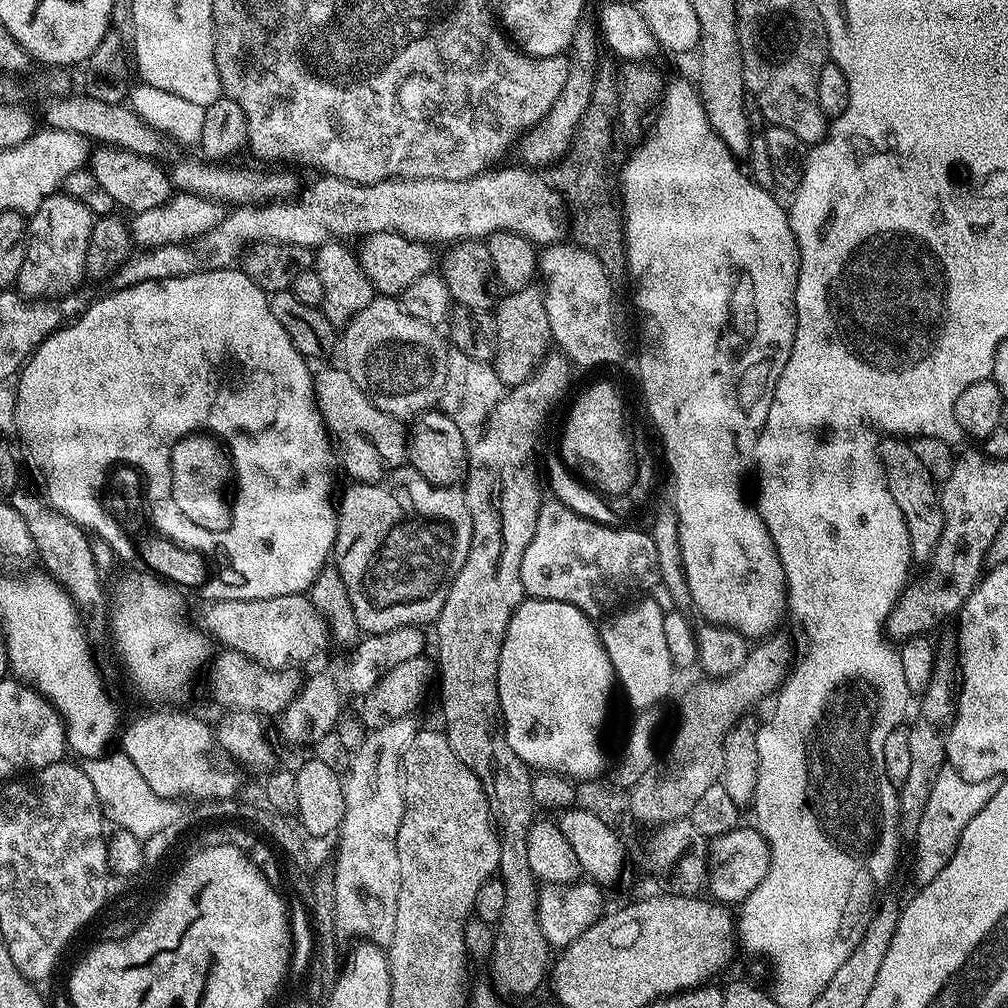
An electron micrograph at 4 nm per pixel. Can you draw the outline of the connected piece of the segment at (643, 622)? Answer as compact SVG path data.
M652 598L637 599L632 602L637 604L629 603L613 611L603 621L605 624L601 623L598 628L600 640L604 643L612 669L616 672L619 691L624 691L625 698L636 710L649 709L654 705L652 703L662 699L671 690L674 675L670 654L667 653L666 638L663 637L662 631L665 609L660 608L658 601L648 599Z

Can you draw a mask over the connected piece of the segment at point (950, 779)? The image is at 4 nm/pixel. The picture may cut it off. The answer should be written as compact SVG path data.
M945 764L939 771L938 778L934 780L934 787L930 790L929 801L922 812L922 821L918 826L918 834L912 842L914 858L912 860L912 876L917 880L917 885L923 886L934 882L940 871L950 862L954 850L962 838L962 830L970 826L970 818L998 794L998 786L1002 786L1005 777L982 778L982 782L966 782L952 765Z

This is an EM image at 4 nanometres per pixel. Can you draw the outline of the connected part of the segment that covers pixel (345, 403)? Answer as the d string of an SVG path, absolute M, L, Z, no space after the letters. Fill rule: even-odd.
M342 366L336 368L316 368L312 385L316 395L316 405L332 437L339 467L352 482L374 484L383 480L395 468L405 467L408 459L409 429L399 416L391 416L378 410L358 390L358 382Z

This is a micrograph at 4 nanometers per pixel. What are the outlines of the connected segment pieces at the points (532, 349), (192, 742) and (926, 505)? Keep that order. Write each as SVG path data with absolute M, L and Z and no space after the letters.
M529 286L501 297L501 300L499 297L494 304L494 309L496 308L494 369L505 386L515 386L532 375L541 359L540 351L552 340L552 331L544 305L544 293L539 287Z
M152 712L149 716L140 716L128 729L119 737L119 747L134 762L134 767L138 774L142 774L142 779L150 785L150 790L154 790L159 796L169 798L179 797L179 792L193 792L197 801L216 800L235 797L236 776L228 768L223 768L220 764L212 761L212 748L214 749L214 732L211 727L207 728L196 716L191 716L188 712Z
M891 434L885 435L883 439L884 441L879 441L878 444L878 455L884 471L884 480L890 490L890 498L894 498L894 502L898 502L902 510L902 518L906 522L906 530L912 543L913 561L927 562L932 559L932 551L936 549L938 538L942 538L944 525L937 481L914 455L911 443L907 439Z

